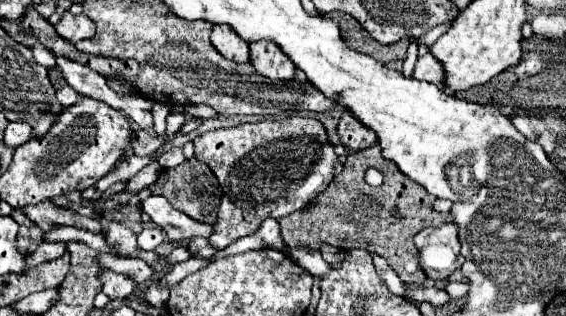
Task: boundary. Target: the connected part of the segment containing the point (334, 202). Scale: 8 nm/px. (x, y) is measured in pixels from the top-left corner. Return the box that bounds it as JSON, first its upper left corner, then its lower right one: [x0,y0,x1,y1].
[279,145,451,285]

